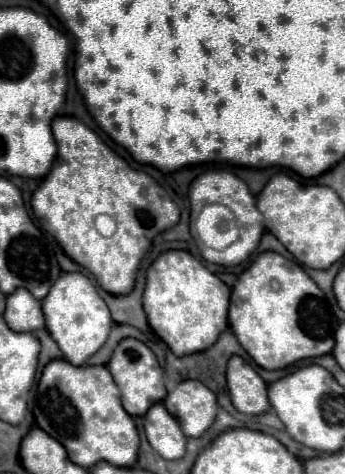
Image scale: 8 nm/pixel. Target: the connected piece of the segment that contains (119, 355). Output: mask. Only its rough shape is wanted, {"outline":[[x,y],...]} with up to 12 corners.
{"outline":[[139,339],[107,367],[131,417],[165,399],[163,369]]}

